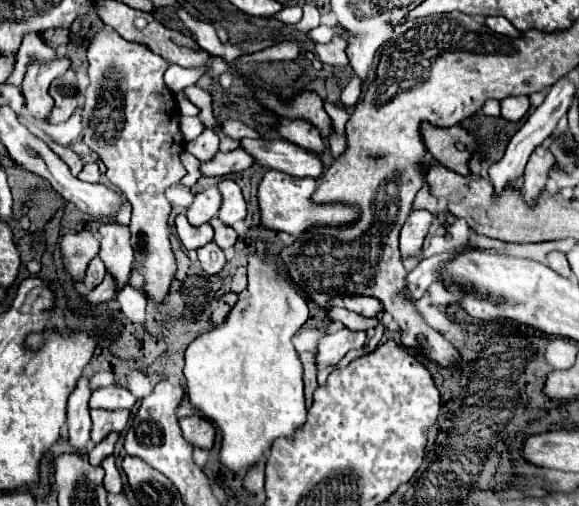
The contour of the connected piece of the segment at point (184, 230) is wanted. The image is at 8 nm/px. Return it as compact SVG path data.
M186 215L176 217L176 231L178 231L178 237L180 237L180 241L184 243L186 249L200 249L206 243L210 243L212 237L214 237L214 229L212 229L210 223L194 227L194 225L188 223Z

